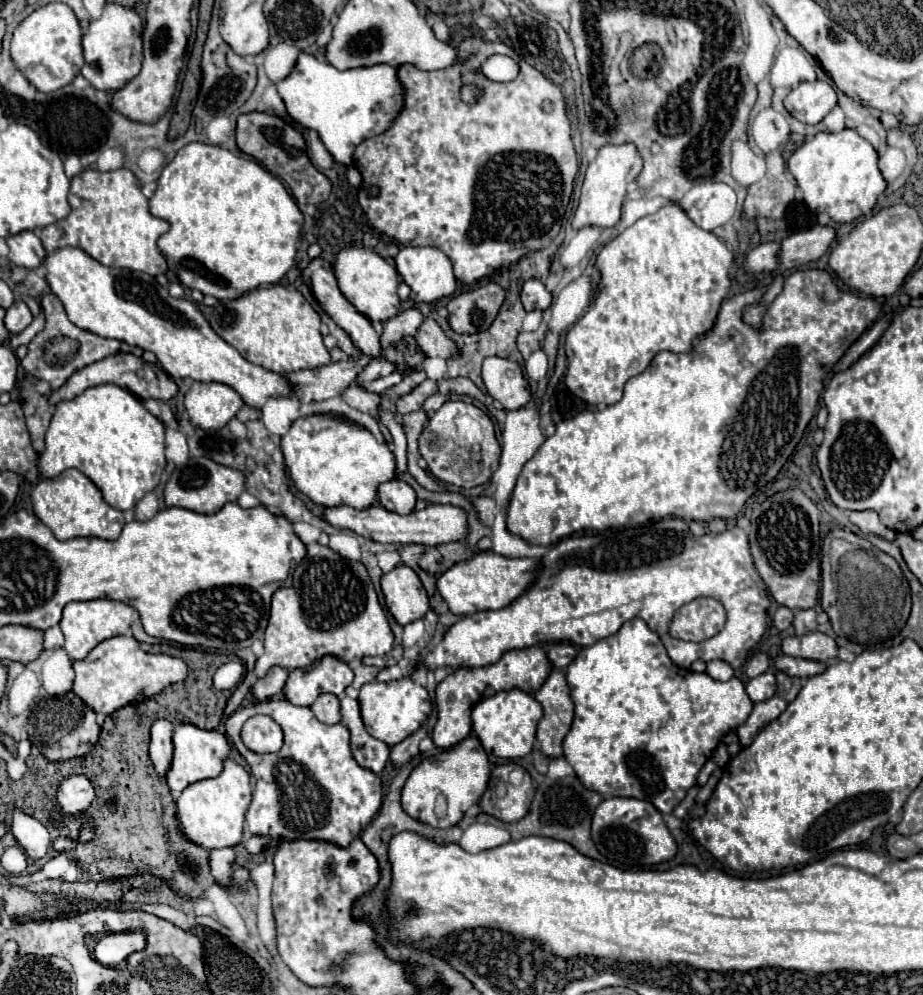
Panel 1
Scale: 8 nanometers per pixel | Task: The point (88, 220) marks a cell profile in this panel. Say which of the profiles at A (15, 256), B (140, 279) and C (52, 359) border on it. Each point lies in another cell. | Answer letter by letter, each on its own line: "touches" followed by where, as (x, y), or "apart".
A: touches (41, 242)
B: touches (100, 261)
C: apart

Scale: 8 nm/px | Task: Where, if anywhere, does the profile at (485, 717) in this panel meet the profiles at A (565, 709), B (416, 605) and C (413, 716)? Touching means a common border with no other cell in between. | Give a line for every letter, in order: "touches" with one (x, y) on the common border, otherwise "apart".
A: touches (540, 718)
B: apart
C: apart

